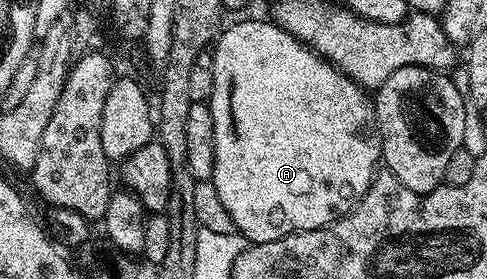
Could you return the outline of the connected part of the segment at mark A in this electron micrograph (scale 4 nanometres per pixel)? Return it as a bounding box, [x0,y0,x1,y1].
[209,19,381,243]

